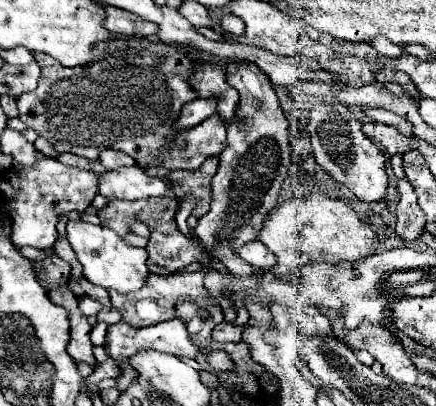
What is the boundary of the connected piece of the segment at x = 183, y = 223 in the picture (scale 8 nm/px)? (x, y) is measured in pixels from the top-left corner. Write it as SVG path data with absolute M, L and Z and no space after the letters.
M186 196L179 205L179 208L175 214L175 222L179 230L185 236L192 236L192 230L188 227L187 218L195 208L196 200L192 196Z

